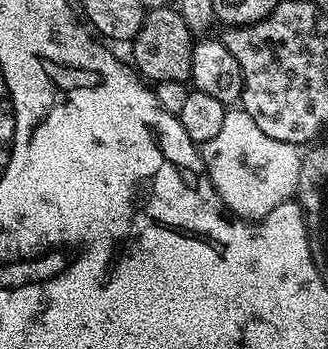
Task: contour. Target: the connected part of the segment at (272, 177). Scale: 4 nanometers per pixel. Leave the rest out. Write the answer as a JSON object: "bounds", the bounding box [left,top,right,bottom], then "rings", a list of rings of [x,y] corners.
{"bounds":[200,109,303,218],"rings":[[[227,109],[218,135],[201,143],[200,149],[220,200],[224,200],[230,213],[239,218],[263,218],[297,195],[303,153],[290,142],[272,140],[272,136],[265,134],[246,110]]]}

